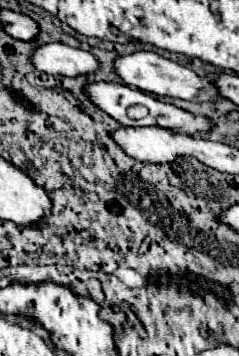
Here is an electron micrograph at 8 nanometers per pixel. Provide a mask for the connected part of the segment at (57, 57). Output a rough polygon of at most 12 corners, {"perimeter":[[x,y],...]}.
{"perimeter":[[51,42],[31,50],[39,72],[79,76],[99,68],[91,52]]}

